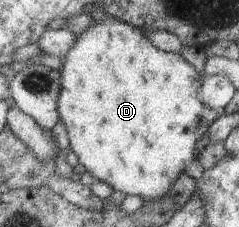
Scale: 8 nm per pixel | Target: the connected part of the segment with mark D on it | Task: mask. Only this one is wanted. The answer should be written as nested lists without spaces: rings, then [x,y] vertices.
[[[106,16],[103,20],[94,20],[94,24],[90,24],[80,36],[76,34],[74,44],[61,60],[62,68],[59,71],[62,90],[58,94],[58,114],[67,130],[71,151],[76,153],[80,164],[90,172],[94,179],[106,182],[116,192],[122,192],[126,196],[128,194],[140,196],[145,202],[164,198],[170,192],[172,184],[185,172],[186,166],[197,157],[196,142],[206,134],[210,124],[220,115],[219,111],[204,106],[204,102],[200,100],[200,86],[202,86],[203,77],[182,55],[162,51],[152,44],[142,29],[119,18],[114,18],[114,16]]]

